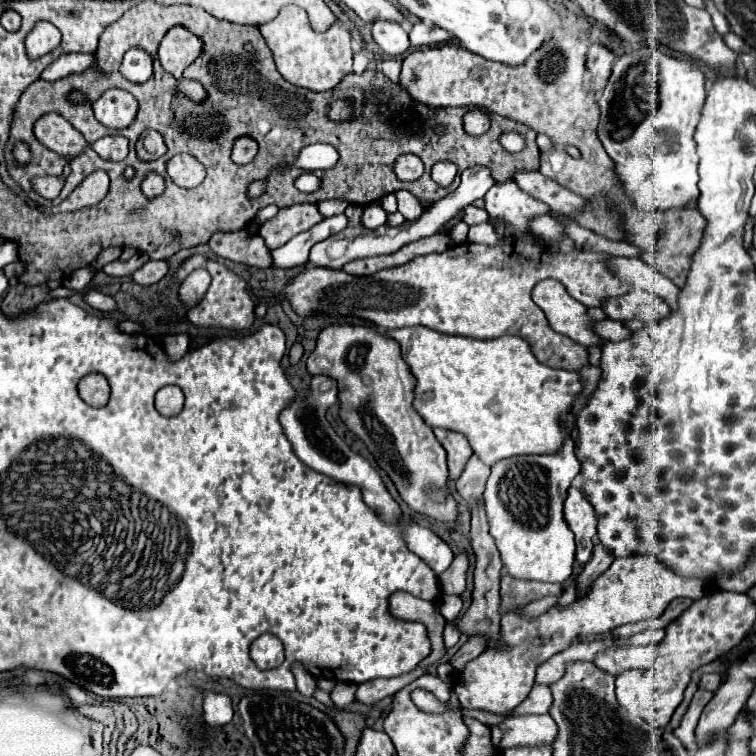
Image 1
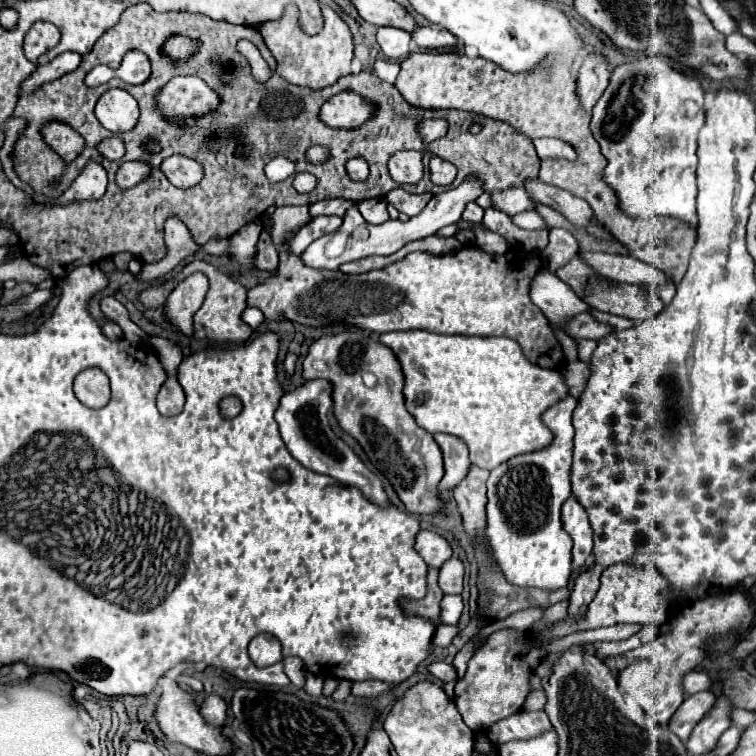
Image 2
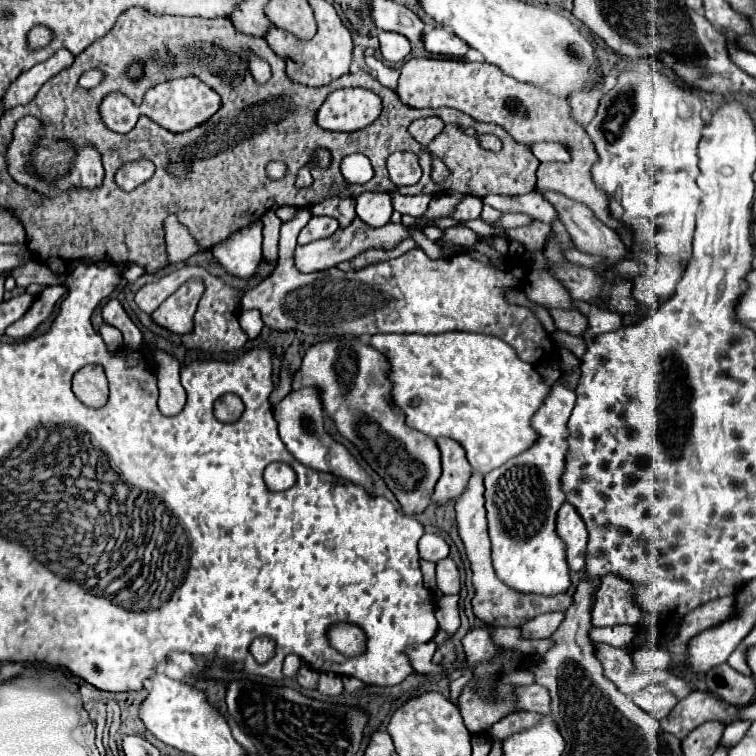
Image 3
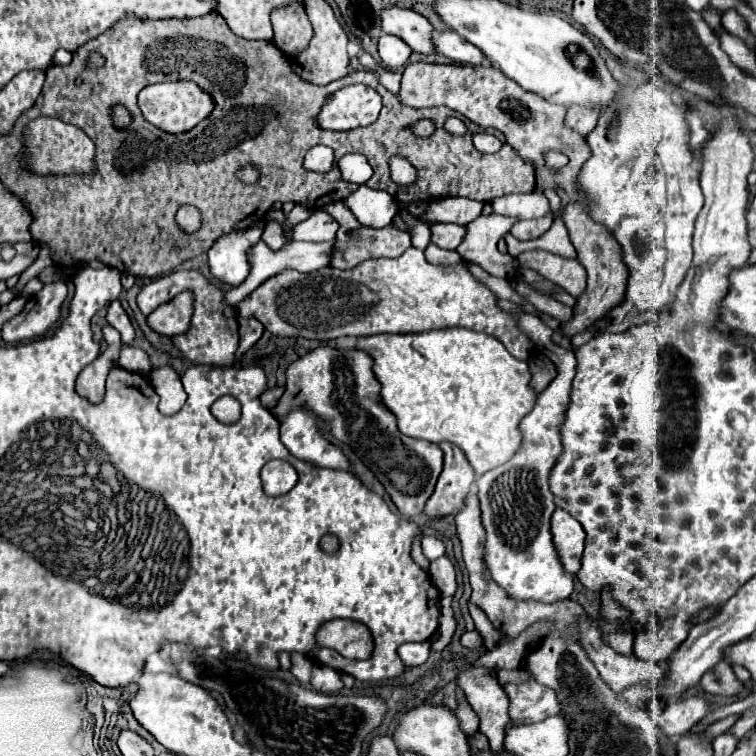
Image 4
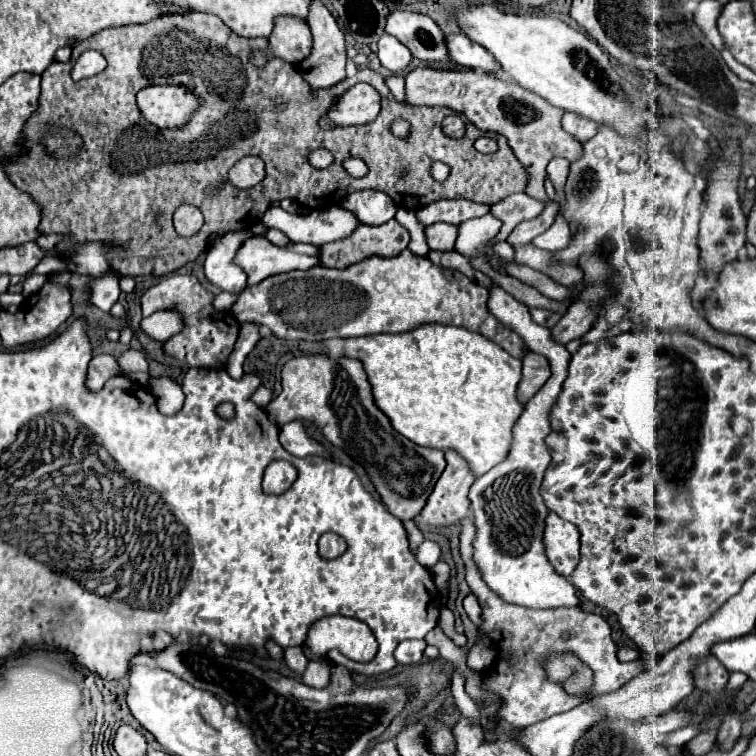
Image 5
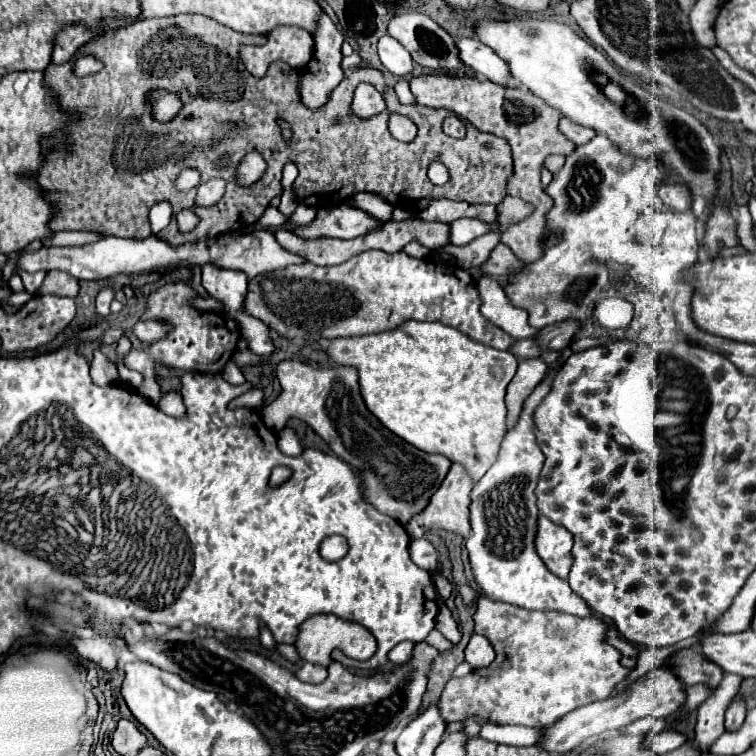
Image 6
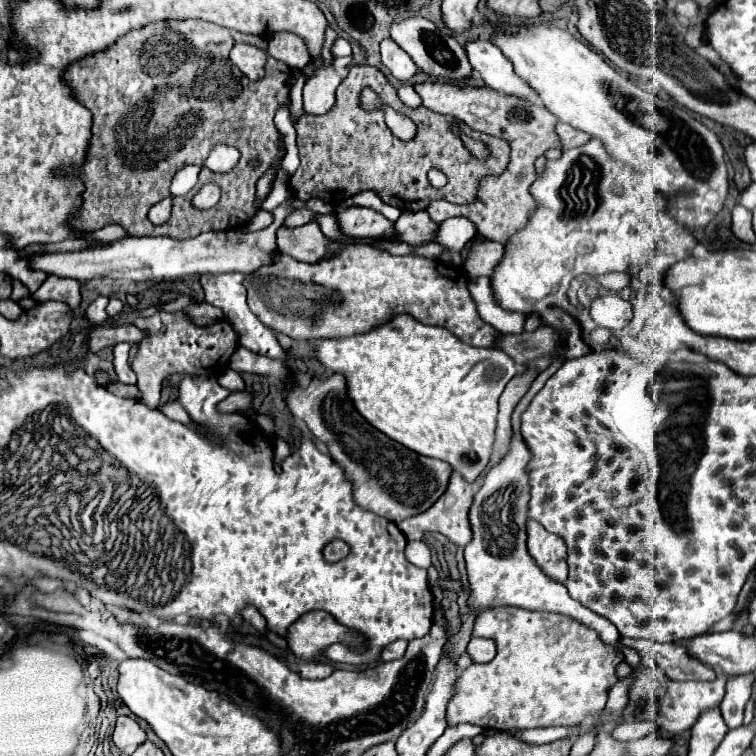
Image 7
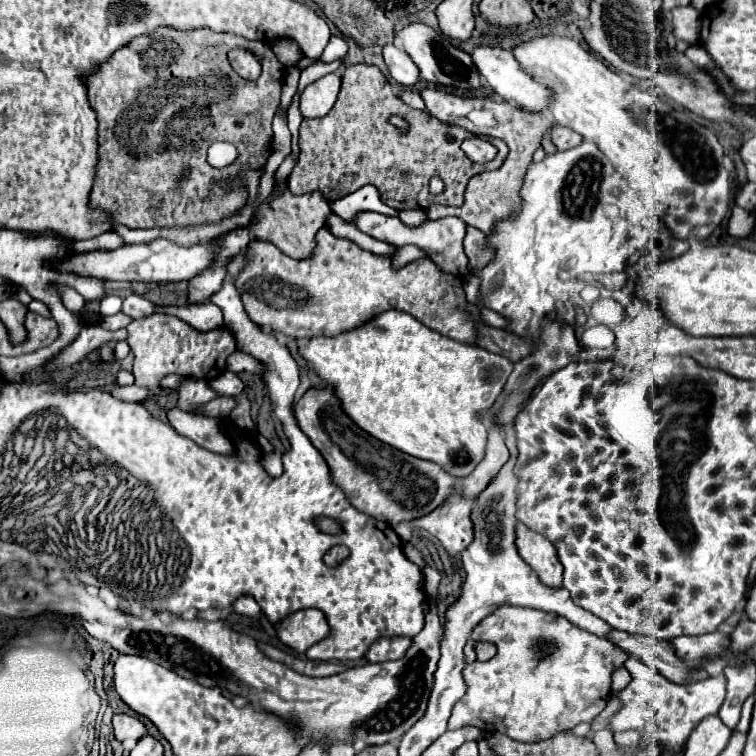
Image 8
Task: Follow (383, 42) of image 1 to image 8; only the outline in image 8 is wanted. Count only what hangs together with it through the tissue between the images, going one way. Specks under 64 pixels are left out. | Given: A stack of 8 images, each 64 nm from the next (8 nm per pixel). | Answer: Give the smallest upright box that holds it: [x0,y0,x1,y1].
[382,44,420,88]

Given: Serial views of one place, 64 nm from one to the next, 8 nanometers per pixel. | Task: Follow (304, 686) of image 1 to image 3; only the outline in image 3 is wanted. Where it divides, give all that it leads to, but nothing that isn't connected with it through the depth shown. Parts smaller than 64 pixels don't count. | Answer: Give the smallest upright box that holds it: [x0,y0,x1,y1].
[284,656,302,680]

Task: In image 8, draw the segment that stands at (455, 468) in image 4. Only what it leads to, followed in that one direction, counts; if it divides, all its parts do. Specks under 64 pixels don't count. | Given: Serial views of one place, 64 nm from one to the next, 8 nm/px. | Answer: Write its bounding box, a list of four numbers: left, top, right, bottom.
[396,494,474,556]

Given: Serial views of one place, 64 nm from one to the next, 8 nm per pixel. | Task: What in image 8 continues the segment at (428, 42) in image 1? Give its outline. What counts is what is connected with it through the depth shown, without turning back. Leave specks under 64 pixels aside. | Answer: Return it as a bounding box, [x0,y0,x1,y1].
[470,46,548,112]

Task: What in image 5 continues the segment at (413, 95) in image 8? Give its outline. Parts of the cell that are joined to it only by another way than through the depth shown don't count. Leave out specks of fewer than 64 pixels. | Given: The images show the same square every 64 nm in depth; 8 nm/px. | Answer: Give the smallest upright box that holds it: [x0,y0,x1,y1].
[384,74,404,102]

